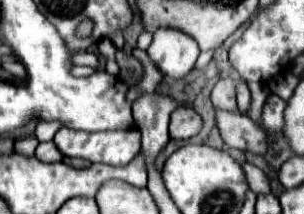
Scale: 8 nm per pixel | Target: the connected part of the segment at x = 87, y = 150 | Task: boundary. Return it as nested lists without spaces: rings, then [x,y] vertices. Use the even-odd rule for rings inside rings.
[[[62,127],[54,135],[54,143],[64,157],[80,157],[92,163],[106,165],[128,165],[140,153],[140,131],[138,127],[126,131],[102,131],[84,133]]]

